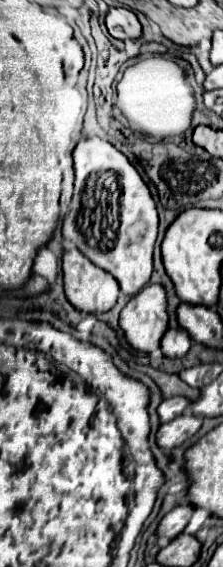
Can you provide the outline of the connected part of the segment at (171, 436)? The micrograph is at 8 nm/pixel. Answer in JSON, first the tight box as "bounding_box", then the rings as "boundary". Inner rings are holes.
{"bounding_box":[155,413,201,451],"boundary":[[[183,413],[179,417],[175,417],[173,421],[169,423],[163,423],[157,433],[155,433],[155,441],[161,449],[167,449],[171,451],[173,447],[181,445],[183,441],[191,439],[201,427],[201,417],[197,415],[189,415],[189,413]]]}

